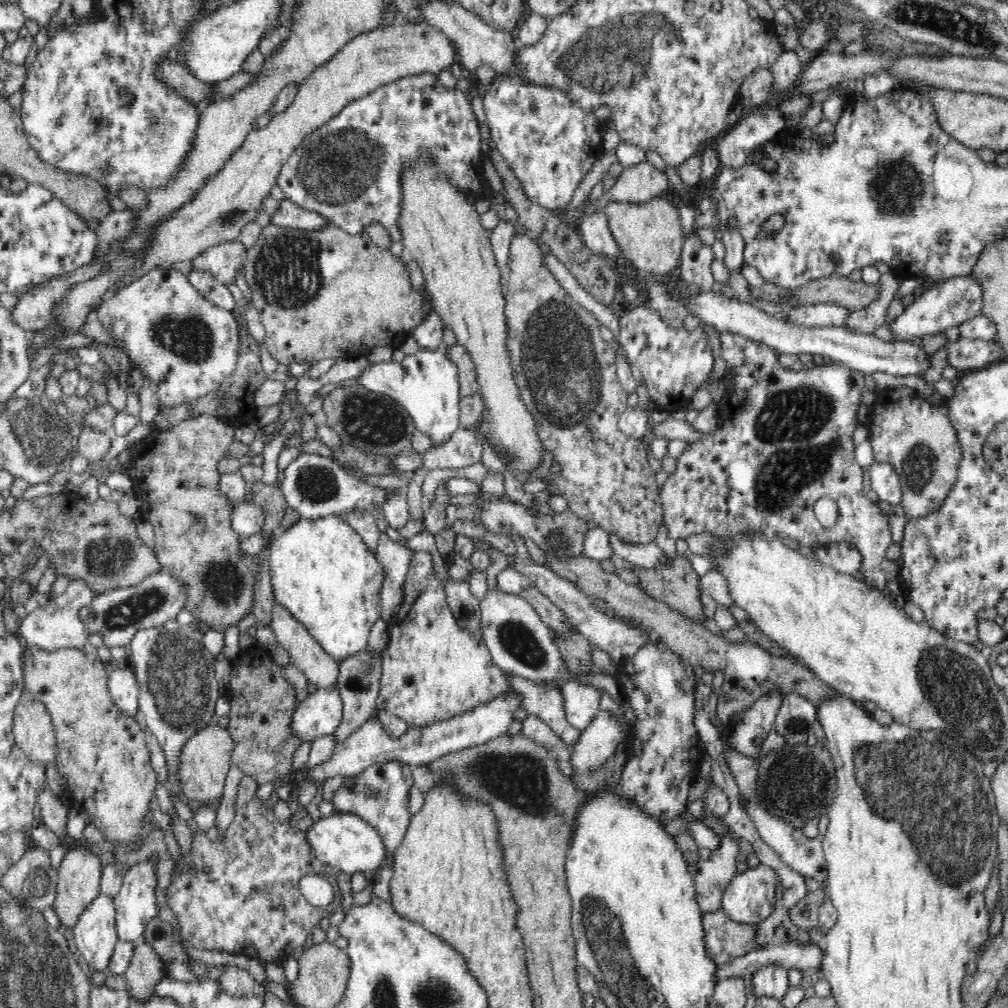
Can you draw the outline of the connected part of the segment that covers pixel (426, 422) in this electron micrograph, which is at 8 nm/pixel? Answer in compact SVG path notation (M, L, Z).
M421 348L413 355L406 355L402 363L390 361L370 363L350 383L362 391L388 396L408 412L417 431L429 434L432 447L444 445L459 425L459 372L457 364L449 359L444 349Z

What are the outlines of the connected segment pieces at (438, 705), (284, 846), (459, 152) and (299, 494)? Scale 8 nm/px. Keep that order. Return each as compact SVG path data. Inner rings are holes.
M416 552L414 558L410 560L410 568L408 568L408 574L404 578L404 604L400 606L400 612L397 612L394 617L390 619L389 632L389 645L386 650L381 654L383 658L382 664L382 678L380 678L380 690L378 692L377 708L384 711L391 712L396 716L400 717L401 720L407 723L410 728L412 727L423 727L435 722L452 718L453 716L464 715L466 711L473 710L474 707L484 705L500 696L508 696L508 694L516 694L515 689L520 686L514 686L509 680L510 675L508 672L504 672L500 669L492 659L489 648L486 646L485 640L481 635L480 629L474 630L474 632L468 632L459 626L456 626L456 620L448 603L446 602L444 588L442 584L438 582L435 572L433 572L432 555L428 552Z
M244 774L238 782L234 818L225 830L226 842L212 842L202 832L194 836L188 862L192 862L196 872L190 874L184 868L182 876L174 876L168 890L168 906L174 908L180 920L182 929L179 931L183 941L188 940L194 949L244 952L260 962L286 962L288 954L296 946L304 947L310 931L327 916L328 908L312 906L299 890L300 880L304 876L324 875L325 867L314 856L306 832L296 830L296 826L292 828L288 822L276 822L274 814L262 808L262 800L256 798L258 784L254 779L256 776Z
M432 74L407 76L404 79L395 80L393 83L374 89L370 94L358 100L349 102L336 116L333 116L328 122L320 126L320 128L315 129L303 138L302 142L294 149L294 152L287 157L286 162L284 162L282 168L280 168L277 185L284 192L284 198L290 200L295 206L302 207L304 211L314 211L322 215L329 224L337 225L347 233L362 235L364 233L364 228L366 228L368 224L381 224L387 228L391 240L398 241L401 239L397 226L400 196L400 182L398 182L399 172L403 167L403 162L419 155L422 149L428 151L430 157L434 157L434 159L438 160L440 171L448 173L450 181L452 181L455 186L466 190L466 193L470 193L476 200L480 200L480 198L488 199L493 194L493 191L484 177L482 169L484 152L480 148L478 121L476 121L476 115L474 115L471 109L470 102L468 102L464 92L460 91L460 89L444 87L439 81L439 78Z
M300 454L284 470L284 479L278 485L286 497L286 505L304 519L322 519L331 515L344 517L349 512L371 510L375 505L382 507L384 504L385 488L351 476L336 461L318 454Z

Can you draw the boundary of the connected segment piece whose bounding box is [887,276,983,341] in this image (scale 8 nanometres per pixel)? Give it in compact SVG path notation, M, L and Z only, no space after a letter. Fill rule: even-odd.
M977 277L948 278L938 286L931 286L922 293L916 302L908 305L902 314L887 325L895 336L896 341L908 341L919 336L942 333L952 326L960 326L964 321L978 316L981 312L983 290Z

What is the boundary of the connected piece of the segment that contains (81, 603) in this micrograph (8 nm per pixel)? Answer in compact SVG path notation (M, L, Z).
M81 577L68 583L65 591L52 599L48 606L37 607L29 614L23 614L19 630L28 645L34 645L47 651L58 649L85 649L88 647L89 629L85 613L95 597L93 589Z

